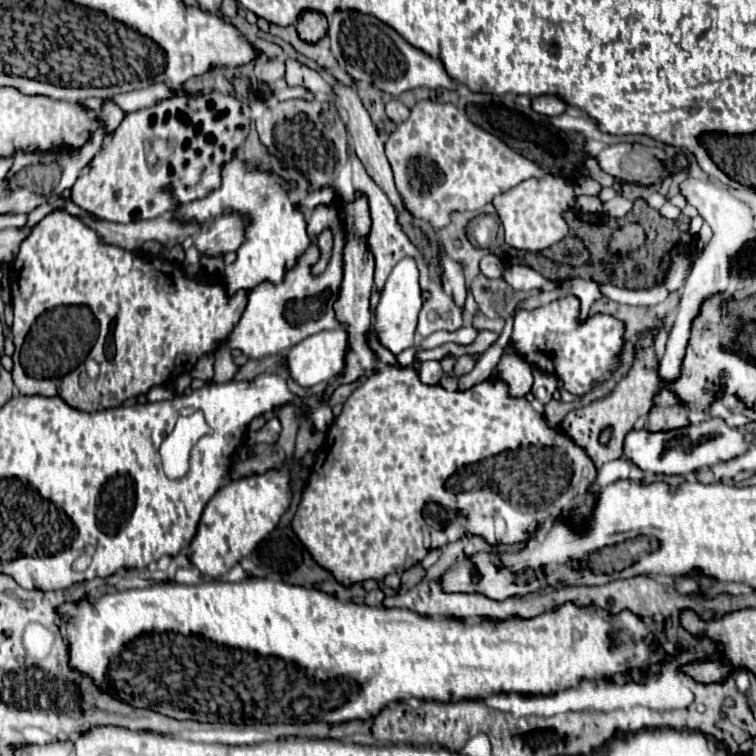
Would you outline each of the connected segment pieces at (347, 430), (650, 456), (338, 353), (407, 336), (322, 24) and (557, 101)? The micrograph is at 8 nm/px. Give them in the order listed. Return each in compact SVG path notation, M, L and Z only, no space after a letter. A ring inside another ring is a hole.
M383 366L347 398L341 414L333 420L331 428L327 430L321 448L315 452L315 462L311 466L311 474L309 474L303 498L299 502L299 508L293 516L291 528L301 540L301 544L309 550L313 560L325 570L329 570L341 586L349 588L357 582L365 582L371 578L383 580L391 572L401 574L417 566L417 562L421 562L431 548L455 542L467 532L483 536L489 544L523 542L525 538L529 538L529 532L531 532L531 538L535 538L537 524L541 524L543 520L551 516L569 514L569 510L577 510L577 514L585 514L585 506L593 502L593 494L587 492L587 488L595 482L595 478L597 478L597 470L591 458L585 454L585 450L581 450L579 446L573 446L573 442L569 442L569 438L565 438L557 428L547 426L543 418L543 406L537 402L527 402L525 398L509 398L505 384L495 386L493 380L487 380L483 384L473 386L467 392L447 392L439 384L437 386L421 384L413 368Z
M709 420L703 422L699 428L689 424L685 428L673 430L673 432L629 432L625 436L623 442L623 454L625 458L639 466L643 472L653 472L653 474L689 474L697 468L703 466L715 466L721 462L727 462L735 456L739 456L741 452L747 450L747 442L745 442L745 434L737 428L729 428L723 420Z
M341 328L323 330L291 346L285 352L285 368L289 370L291 380L297 382L299 386L315 386L319 382L329 382L333 376L341 374L341 370L345 368L345 350L347 350L345 330Z
M403 258L393 272L389 274L383 290L381 290L381 298L379 304L373 312L373 332L377 336L377 340L381 342L381 346L385 346L387 350L391 350L393 354L399 354L407 348L413 346L413 334L417 328L417 316L419 310L423 306L425 298L419 286L419 270L413 258Z
M304 11L299 20L297 20L296 26L298 35L303 40L309 40L309 42L317 42L321 40L328 32L328 22L326 17L322 13L317 11Z
M543 94L533 98L533 110L545 116L559 116L567 110L567 104L559 98L559 96L551 96L551 94Z

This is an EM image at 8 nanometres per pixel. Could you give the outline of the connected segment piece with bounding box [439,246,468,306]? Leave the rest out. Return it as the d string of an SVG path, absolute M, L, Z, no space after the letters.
M439 246L439 258L441 260L441 266L443 266L445 272L449 274L449 280L447 280L447 276L443 274L444 290L453 298L454 302L457 302L459 306L463 306L468 292L463 270L457 262L449 258L447 254L443 254L443 246Z

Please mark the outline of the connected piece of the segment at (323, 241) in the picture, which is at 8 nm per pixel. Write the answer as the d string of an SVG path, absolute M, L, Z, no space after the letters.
M323 230L319 236L317 236L317 248L319 248L319 260L313 264L311 272L317 276L325 270L325 266L329 264L329 258L331 258L331 250L333 250L333 232L331 230Z

